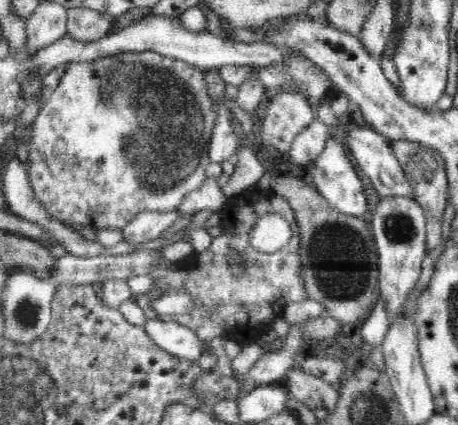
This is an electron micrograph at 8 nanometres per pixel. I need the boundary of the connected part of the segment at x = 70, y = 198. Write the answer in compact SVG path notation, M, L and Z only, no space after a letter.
M152 51L124 52L124 54L116 56L104 56L104 58L88 60L88 62L67 65L67 69L60 78L58 85L44 99L32 124L31 139L29 140L29 161L25 163L36 200L39 200L49 216L68 228L71 228L74 224L79 224L80 226L88 226L92 232L96 232L98 228L119 228L123 230L124 226L138 212L179 210L180 202L188 192L198 190L204 184L208 184L204 170L211 162L208 156L208 148L219 106L213 102L207 93L205 75L204 71L191 64L170 59L169 56Z

